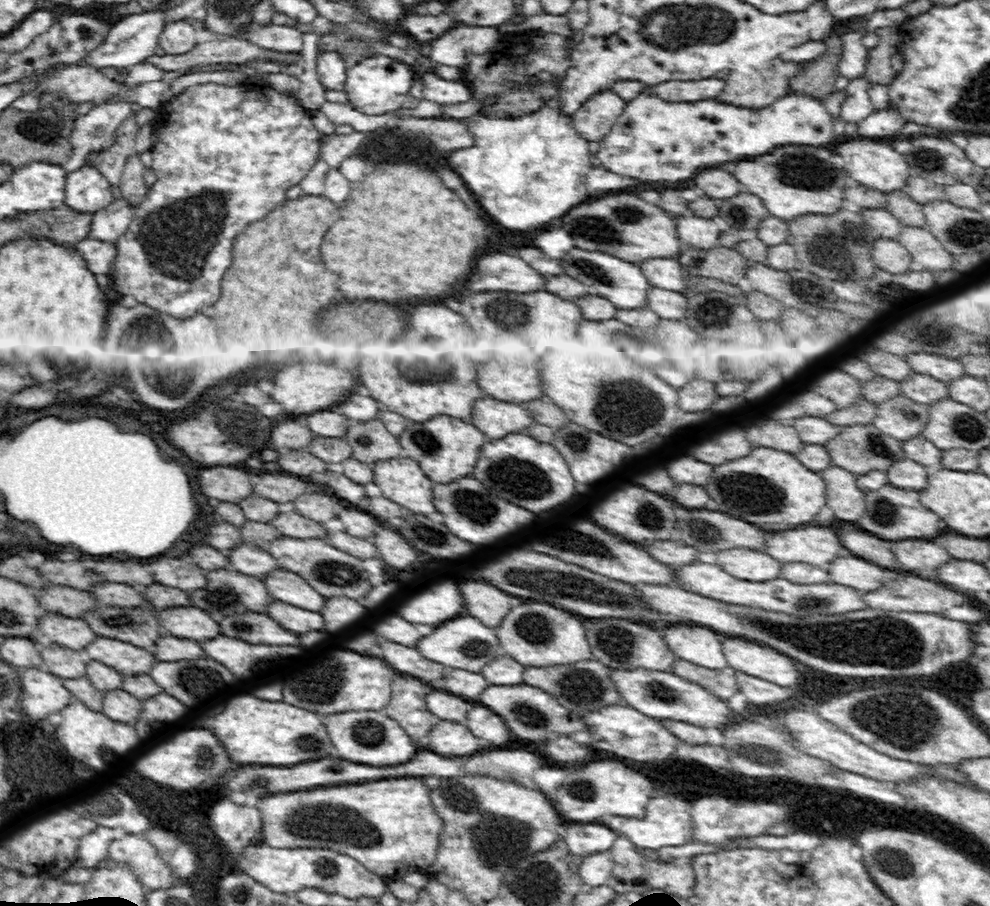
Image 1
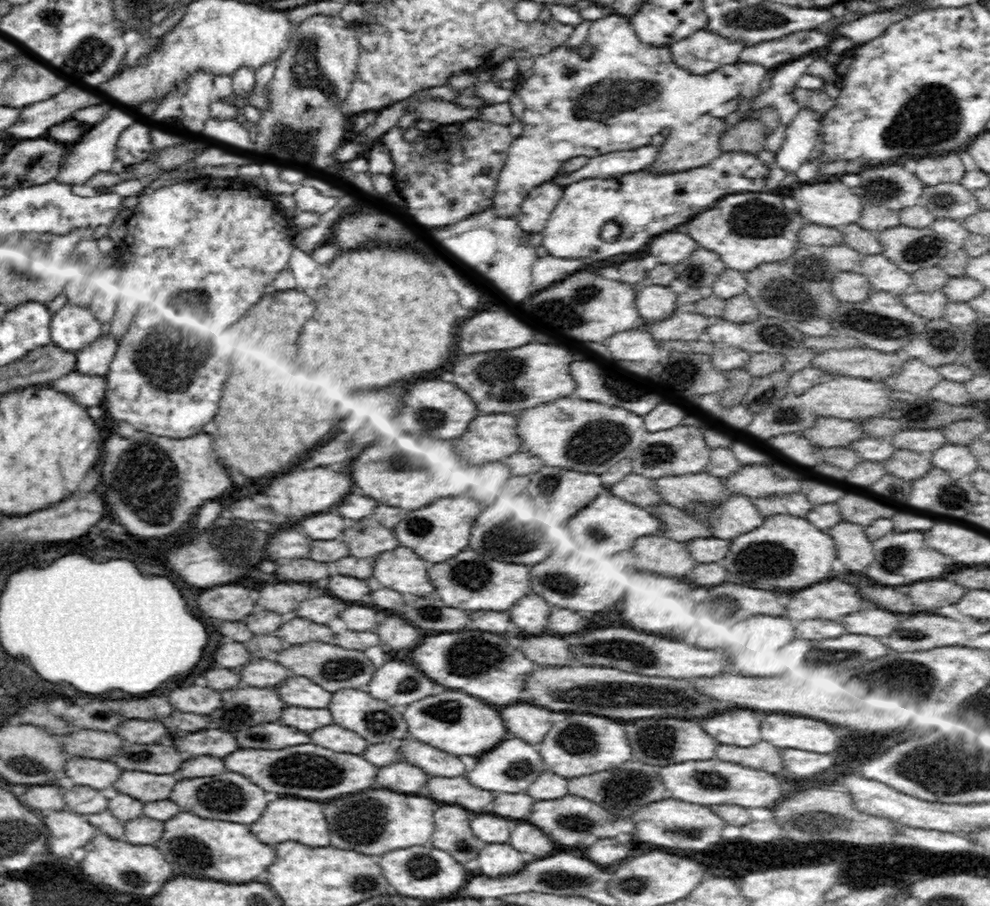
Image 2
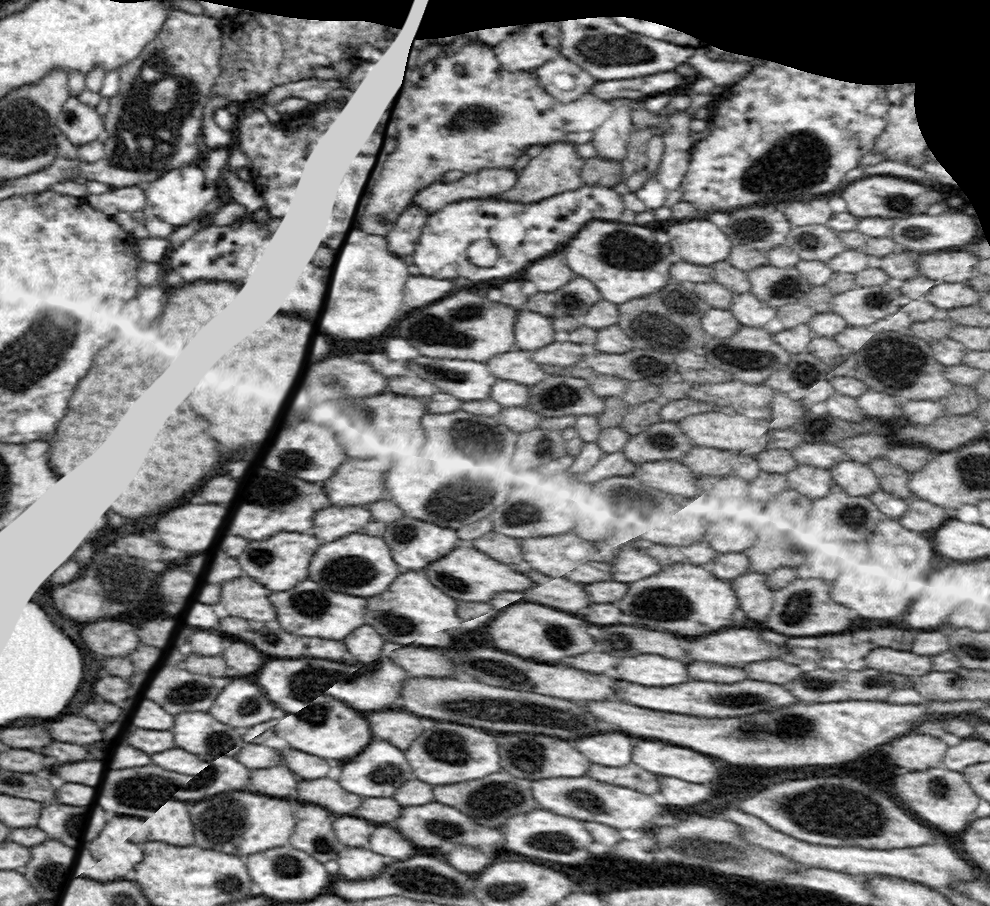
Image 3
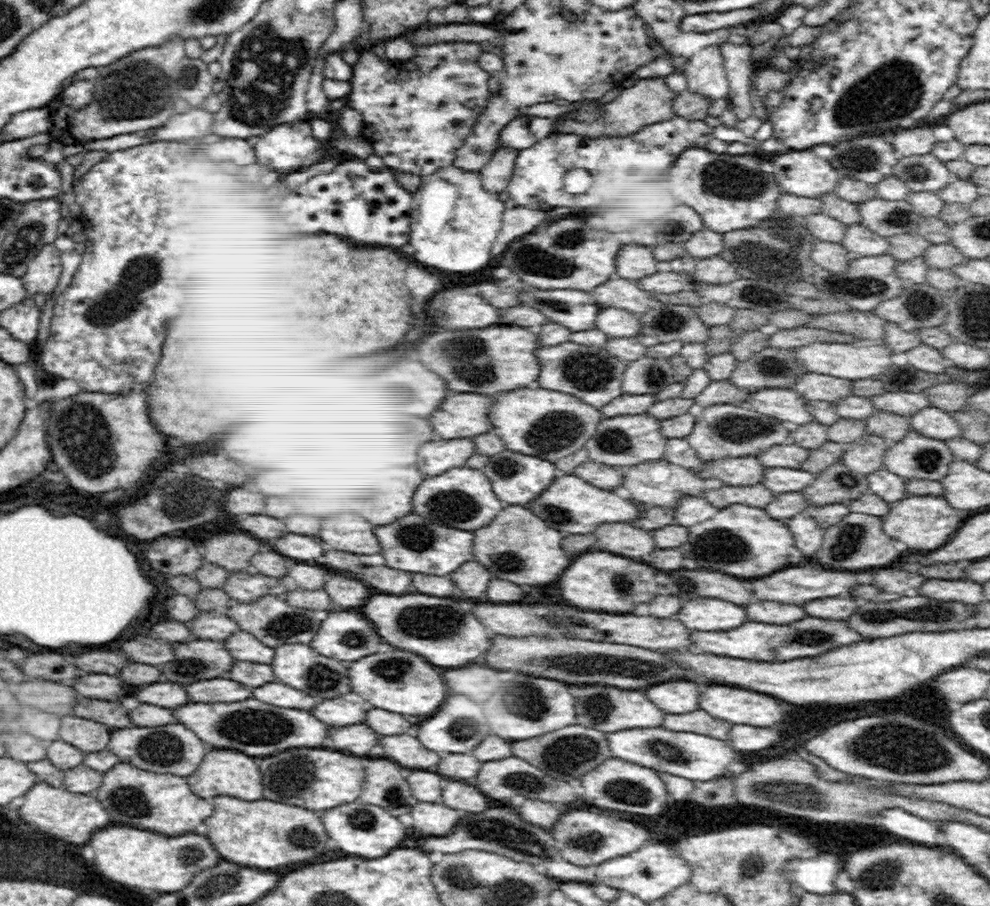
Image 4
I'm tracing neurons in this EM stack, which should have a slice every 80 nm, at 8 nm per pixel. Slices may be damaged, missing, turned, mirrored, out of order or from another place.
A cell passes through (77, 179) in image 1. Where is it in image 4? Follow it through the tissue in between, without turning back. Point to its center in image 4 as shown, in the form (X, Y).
(3, 292)

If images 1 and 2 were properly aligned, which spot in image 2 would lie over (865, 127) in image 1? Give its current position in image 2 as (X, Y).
(807, 165)

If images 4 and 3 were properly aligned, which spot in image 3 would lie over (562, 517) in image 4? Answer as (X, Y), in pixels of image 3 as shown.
(469, 587)

